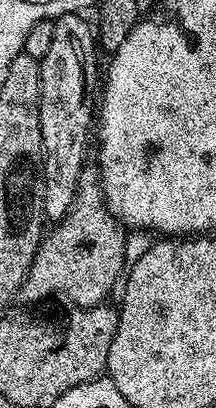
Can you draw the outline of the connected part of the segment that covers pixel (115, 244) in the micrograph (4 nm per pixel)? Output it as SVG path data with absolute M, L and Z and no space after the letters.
M83 167L80 182L76 186L76 198L64 219L57 221L54 228L42 237L42 245L32 258L32 266L28 270L25 282L22 283L21 299L42 300L45 296L63 296L71 300L79 309L91 308L94 304L103 303L106 295L114 288L114 283L121 281L128 261L125 254L127 229L118 223L116 217L106 206L102 189L102 174L97 167Z

